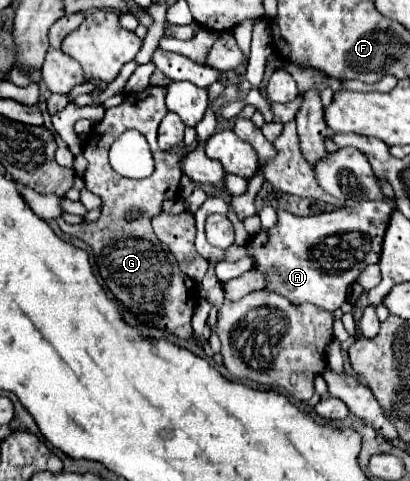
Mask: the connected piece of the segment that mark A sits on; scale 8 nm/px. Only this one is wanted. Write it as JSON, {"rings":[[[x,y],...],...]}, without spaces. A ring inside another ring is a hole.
{"rings":[[[208,196],[204,200],[204,204],[198,208],[195,213],[196,234],[194,245],[196,250],[208,258],[208,260],[238,260],[244,258],[244,254],[252,254],[252,264],[254,270],[266,272],[266,288],[274,290],[276,294],[282,294],[284,298],[288,298],[294,304],[302,304],[302,302],[310,302],[318,308],[324,308],[328,312],[334,312],[336,308],[340,308],[344,302],[348,302],[348,286],[352,286],[358,278],[358,274],[370,266],[376,264],[380,258],[380,250],[382,250],[382,238],[384,238],[384,230],[388,224],[388,214],[392,214],[394,206],[388,206],[384,202],[368,202],[368,204],[350,204],[346,208],[340,208],[336,212],[330,214],[316,214],[316,216],[296,216],[288,210],[278,210],[278,222],[274,228],[262,228],[258,234],[254,234],[246,244],[238,246],[234,244],[232,248],[224,250],[216,250],[214,246],[210,246],[206,242],[205,222],[206,218],[214,212],[218,214],[226,214],[228,212],[228,204],[218,198],[218,196]],[[346,232],[360,232],[362,236],[338,236],[338,234],[346,234]]]}

